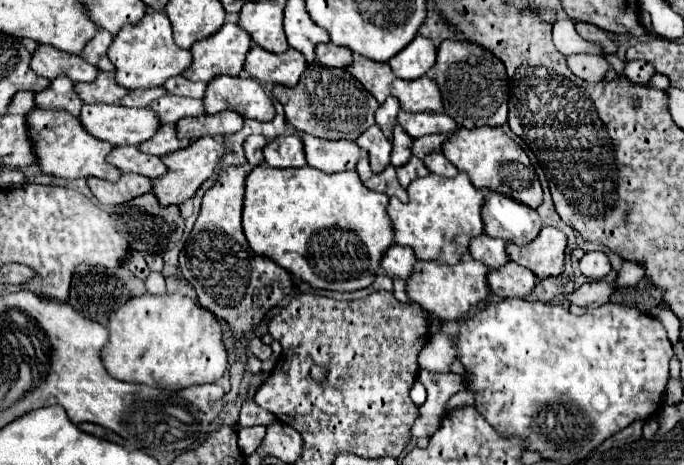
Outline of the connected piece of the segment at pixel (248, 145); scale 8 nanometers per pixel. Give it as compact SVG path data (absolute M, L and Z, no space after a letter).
M248 136L246 142L244 142L244 152L246 152L246 160L248 164L254 168L254 166L260 166L264 164L264 156L262 156L262 148L266 146L266 138L264 136Z

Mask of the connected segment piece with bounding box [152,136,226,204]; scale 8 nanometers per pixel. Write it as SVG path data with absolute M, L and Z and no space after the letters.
M204 136L204 138L198 138L196 142L192 142L184 150L162 156L162 162L168 166L168 172L166 172L166 176L160 176L152 184L154 194L158 196L158 202L160 204L182 204L184 200L192 198L196 194L196 190L200 188L200 184L214 174L214 168L224 158L224 154L226 154L226 148L222 142L216 142L212 136Z

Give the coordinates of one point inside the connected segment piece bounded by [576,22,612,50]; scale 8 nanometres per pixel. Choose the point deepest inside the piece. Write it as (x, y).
(587, 31)

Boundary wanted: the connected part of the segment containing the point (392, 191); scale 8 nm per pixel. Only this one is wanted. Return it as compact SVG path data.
M360 160L358 166L356 166L356 172L362 180L362 184L374 192L382 192L382 194L388 194L388 196L398 196L402 202L408 200L408 194L406 190L400 186L398 178L396 178L396 170L394 166L388 166L384 172L380 174L374 174L370 170L370 164L368 160Z

